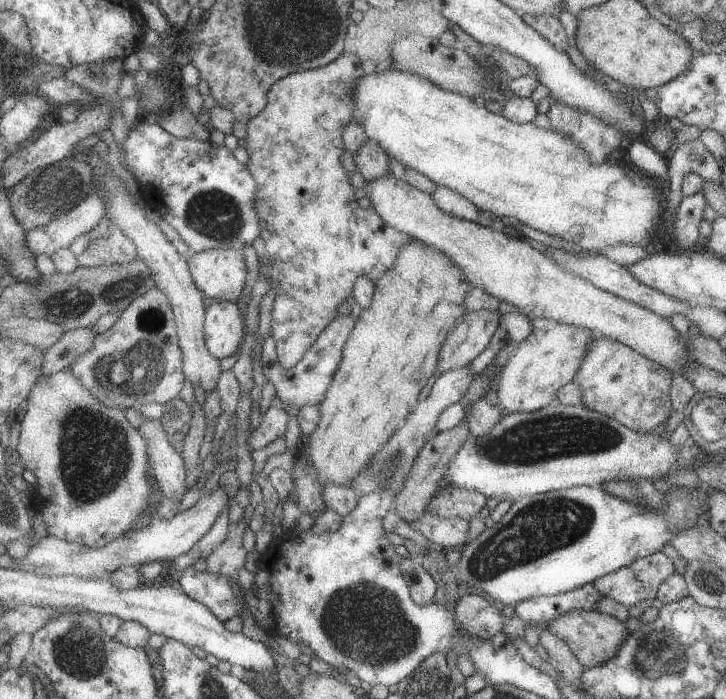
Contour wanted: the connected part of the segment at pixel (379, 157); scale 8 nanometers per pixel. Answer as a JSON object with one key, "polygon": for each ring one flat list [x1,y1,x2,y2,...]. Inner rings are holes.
{"polygon":[[365,140,358,152,353,152,354,163,367,182,378,180,390,172,390,156,374,140]]}

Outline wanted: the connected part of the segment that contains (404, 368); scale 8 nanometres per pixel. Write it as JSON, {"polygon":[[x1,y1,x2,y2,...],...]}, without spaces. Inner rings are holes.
{"polygon":[[410,238,398,252,393,270,374,282,376,288,372,304,362,309,356,318,356,328,346,342,344,360,336,372,326,402,321,404,323,419,320,428,306,439,312,464,320,470,324,487,330,484,348,486,389,442,389,439,404,426,406,416,417,406,420,390,439,371,439,352,446,336,454,330,456,322,468,314,464,302,472,290,464,272,446,254,424,242]]}

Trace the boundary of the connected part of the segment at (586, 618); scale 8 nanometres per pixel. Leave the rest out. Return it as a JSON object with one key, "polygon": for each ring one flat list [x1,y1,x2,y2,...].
{"polygon":[[596,609,572,610,570,613,562,614,562,616,546,622,543,627,569,645,569,649,586,669,600,666,600,664,608,662,612,656,616,656,616,650,624,644,624,640,628,638,629,634,625,623,620,622,618,618,602,614]]}

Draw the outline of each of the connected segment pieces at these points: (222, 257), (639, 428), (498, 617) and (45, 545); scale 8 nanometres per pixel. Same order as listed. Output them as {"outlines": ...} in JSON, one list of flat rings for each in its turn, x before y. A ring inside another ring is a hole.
{"outlines":[[[210,249,189,256,191,269,198,286,205,292,209,301,234,301,242,298,248,282,248,260,244,251,236,249]],[[602,334,593,335,594,338,590,338,590,344,588,344,588,352,582,360,582,366,573,380,574,383,582,386,584,404,639,433,654,431,659,424,665,425,673,411,670,390,674,374,621,342]],[[480,594,463,595,455,606,456,624,480,640,490,640,506,623,500,607]],[[219,484,212,494,202,496,193,507,178,513,176,518,162,520,158,515,148,528,132,529,120,538,116,538,112,544,99,549,49,534,39,540,36,546,31,547,25,558,14,559,14,563,18,569,30,574,49,577,76,575,87,579,111,579,112,575,124,566,140,567,142,564,150,564,158,560,171,563,175,558,188,554,206,534,210,534,210,530,224,514,224,510,230,508,232,502,230,498,232,496,228,496,223,484]]]}

